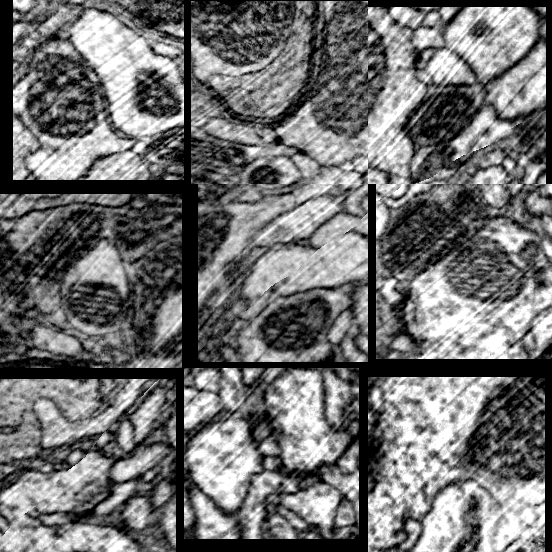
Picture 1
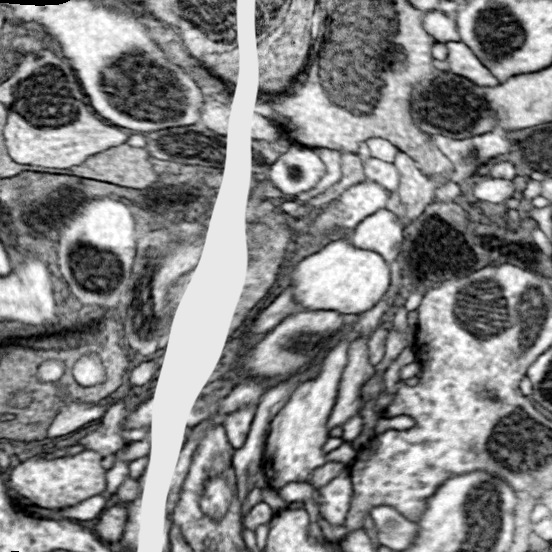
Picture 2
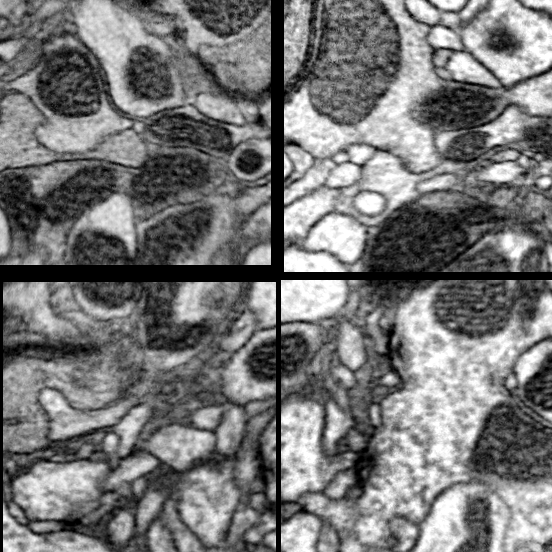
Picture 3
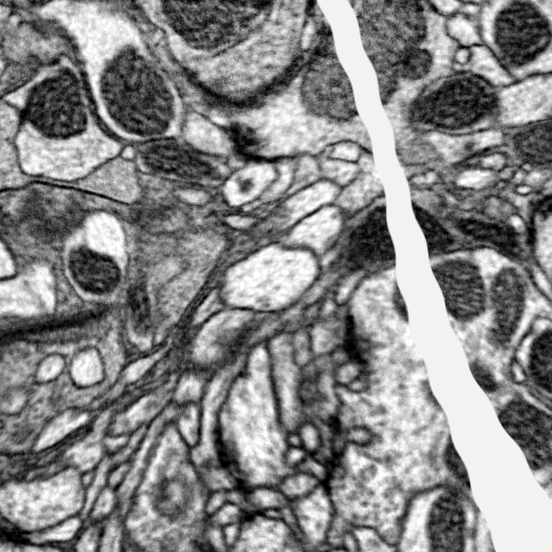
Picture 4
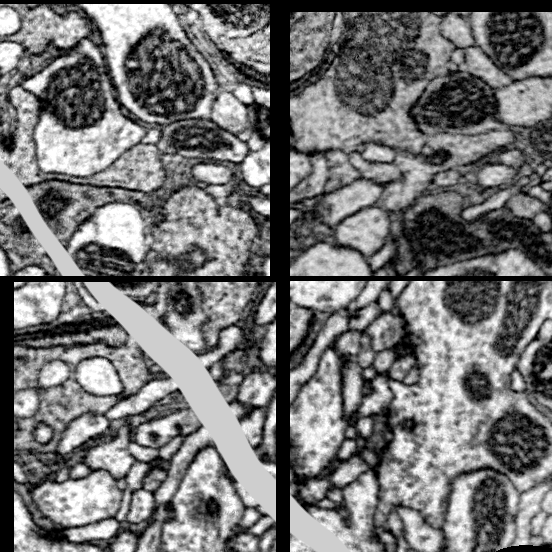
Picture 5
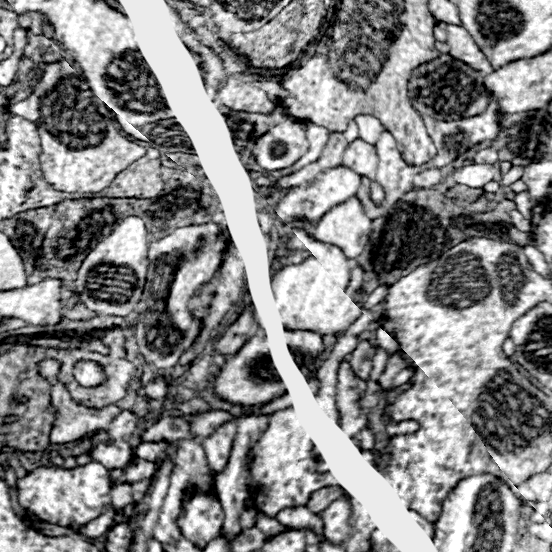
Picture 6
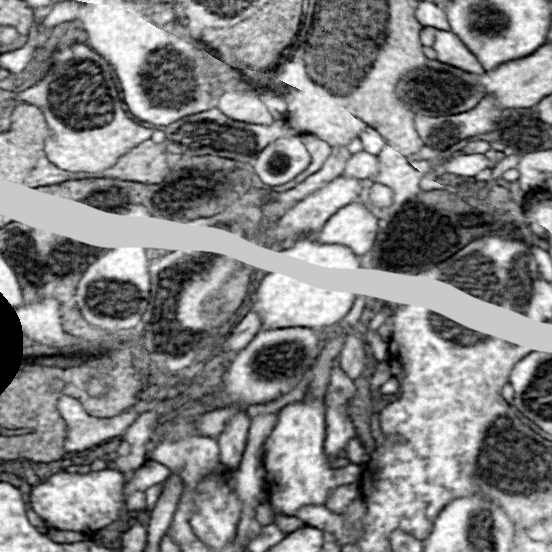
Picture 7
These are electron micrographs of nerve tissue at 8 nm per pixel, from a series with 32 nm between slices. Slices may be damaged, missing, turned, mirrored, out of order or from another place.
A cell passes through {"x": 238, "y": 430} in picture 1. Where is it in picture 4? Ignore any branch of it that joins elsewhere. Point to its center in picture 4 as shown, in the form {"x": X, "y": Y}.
{"x": 177, "y": 496}

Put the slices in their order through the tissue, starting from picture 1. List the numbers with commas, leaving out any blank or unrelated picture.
1, 3, 7, 6, 2, 4, 5

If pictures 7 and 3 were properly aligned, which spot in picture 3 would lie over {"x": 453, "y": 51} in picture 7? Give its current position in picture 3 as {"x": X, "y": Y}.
{"x": 468, "y": 69}

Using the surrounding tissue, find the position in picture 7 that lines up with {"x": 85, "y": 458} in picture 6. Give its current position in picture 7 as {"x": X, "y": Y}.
{"x": 98, "y": 465}

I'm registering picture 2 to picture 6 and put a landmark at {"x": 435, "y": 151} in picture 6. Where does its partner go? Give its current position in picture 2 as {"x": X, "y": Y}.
{"x": 452, "y": 167}

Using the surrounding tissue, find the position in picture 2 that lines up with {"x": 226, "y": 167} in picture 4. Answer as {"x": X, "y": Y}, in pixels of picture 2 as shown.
{"x": 269, "y": 151}

